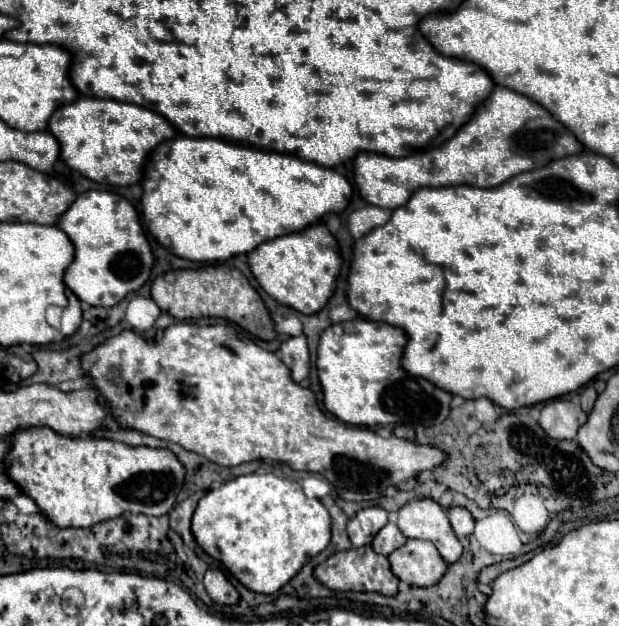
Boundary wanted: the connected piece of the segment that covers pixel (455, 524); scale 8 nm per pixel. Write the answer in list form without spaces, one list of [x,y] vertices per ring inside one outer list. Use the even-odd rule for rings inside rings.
[[[451,507],[451,509],[447,511],[447,515],[449,515],[451,527],[453,527],[453,531],[457,533],[457,537],[459,537],[463,543],[467,543],[469,535],[473,533],[473,525],[475,525],[475,519],[471,517],[471,513],[469,513],[467,509],[463,509],[463,507]]]

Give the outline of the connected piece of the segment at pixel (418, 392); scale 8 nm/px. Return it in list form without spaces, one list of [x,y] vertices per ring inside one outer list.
[[[357,317],[353,321],[335,323],[323,331],[317,349],[317,373],[325,393],[329,413],[349,425],[439,425],[449,417],[453,395],[429,383],[423,377],[413,377],[401,367],[401,357],[407,345],[407,333],[381,321]]]

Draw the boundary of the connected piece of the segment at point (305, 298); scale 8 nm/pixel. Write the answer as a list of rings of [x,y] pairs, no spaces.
[[[325,223],[311,225],[301,233],[265,241],[253,253],[249,253],[249,267],[261,289],[277,303],[291,307],[303,315],[319,313],[333,297],[341,263],[343,261],[339,255],[337,239],[329,233]]]

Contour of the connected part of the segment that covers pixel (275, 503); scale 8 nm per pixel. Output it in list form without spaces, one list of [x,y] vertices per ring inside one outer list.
[[[253,473],[241,475],[223,483],[219,489],[207,491],[193,513],[191,531],[199,547],[213,559],[221,561],[237,581],[255,593],[269,595],[277,593],[285,583],[289,583],[289,579],[301,571],[309,557],[319,555],[329,545],[331,515],[319,499],[305,497],[297,481],[289,481],[273,473]]]

